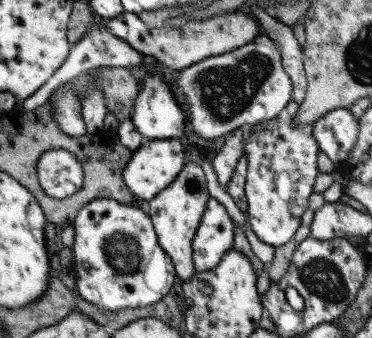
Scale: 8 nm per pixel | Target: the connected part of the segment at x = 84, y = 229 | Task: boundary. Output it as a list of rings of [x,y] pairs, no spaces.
[[[100,198],[89,201],[72,221],[76,231],[71,286],[94,307],[113,314],[120,309],[145,308],[159,303],[176,281],[172,258],[158,243],[150,215],[136,204]]]

